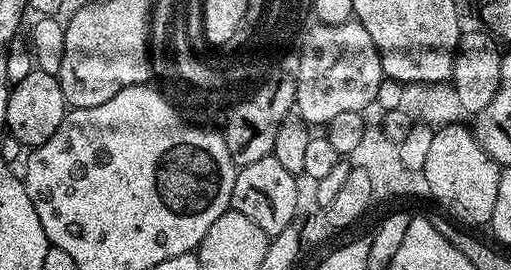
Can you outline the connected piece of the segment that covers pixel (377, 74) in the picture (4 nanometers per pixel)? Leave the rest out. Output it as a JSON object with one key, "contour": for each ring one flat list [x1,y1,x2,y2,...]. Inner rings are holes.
{"contour":[[361,22,319,25,315,36,300,47,300,55,295,110,302,122,324,128,342,112,365,112,376,103,376,93,386,74,371,35]]}

